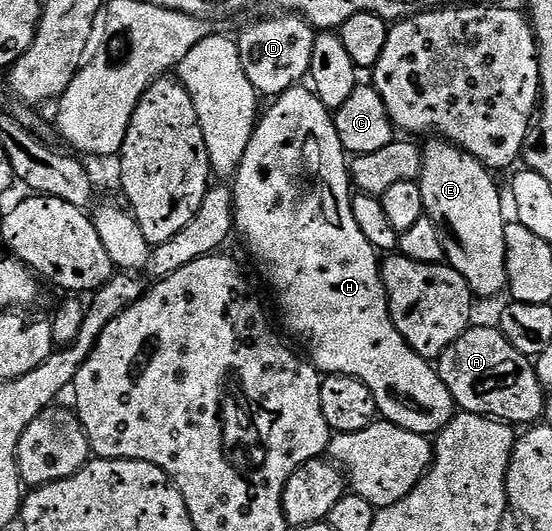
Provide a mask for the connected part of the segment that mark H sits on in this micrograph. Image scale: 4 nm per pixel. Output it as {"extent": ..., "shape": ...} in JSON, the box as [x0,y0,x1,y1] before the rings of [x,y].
{"extent":[233,86,457,438],"shape":[[[296,86],[285,90],[281,95],[274,97],[270,104],[271,109],[267,113],[264,111],[258,117],[255,132],[245,150],[245,158],[241,158],[239,171],[233,177],[234,231],[238,234],[240,232],[247,239],[247,248],[251,251],[252,258],[259,263],[259,268],[263,271],[268,286],[275,291],[275,300],[279,303],[279,312],[283,315],[284,326],[303,343],[310,363],[314,364],[320,373],[333,376],[352,376],[365,382],[365,386],[369,386],[375,399],[378,415],[386,423],[401,426],[401,430],[409,430],[413,434],[421,434],[428,438],[434,437],[442,432],[446,424],[455,417],[457,405],[455,399],[449,394],[445,382],[441,382],[432,361],[417,355],[405,342],[405,338],[401,338],[397,326],[393,326],[391,311],[387,305],[387,291],[383,289],[380,253],[376,252],[375,247],[369,242],[369,238],[365,238],[365,234],[361,234],[361,226],[357,226],[357,218],[353,218],[353,206],[351,205],[353,185],[349,171],[349,156],[343,151],[341,138],[337,138],[332,113],[307,86]]]}

